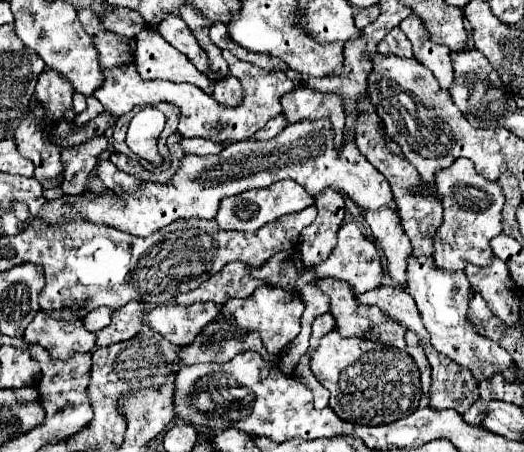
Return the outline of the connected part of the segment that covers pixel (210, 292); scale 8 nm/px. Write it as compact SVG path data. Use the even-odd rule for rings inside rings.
M228 263L228 267L224 267L218 275L212 275L212 279L202 283L196 291L178 295L176 303L190 305L212 301L216 305L224 305L232 297L246 299L260 285L264 285L264 279L252 277L246 263Z

